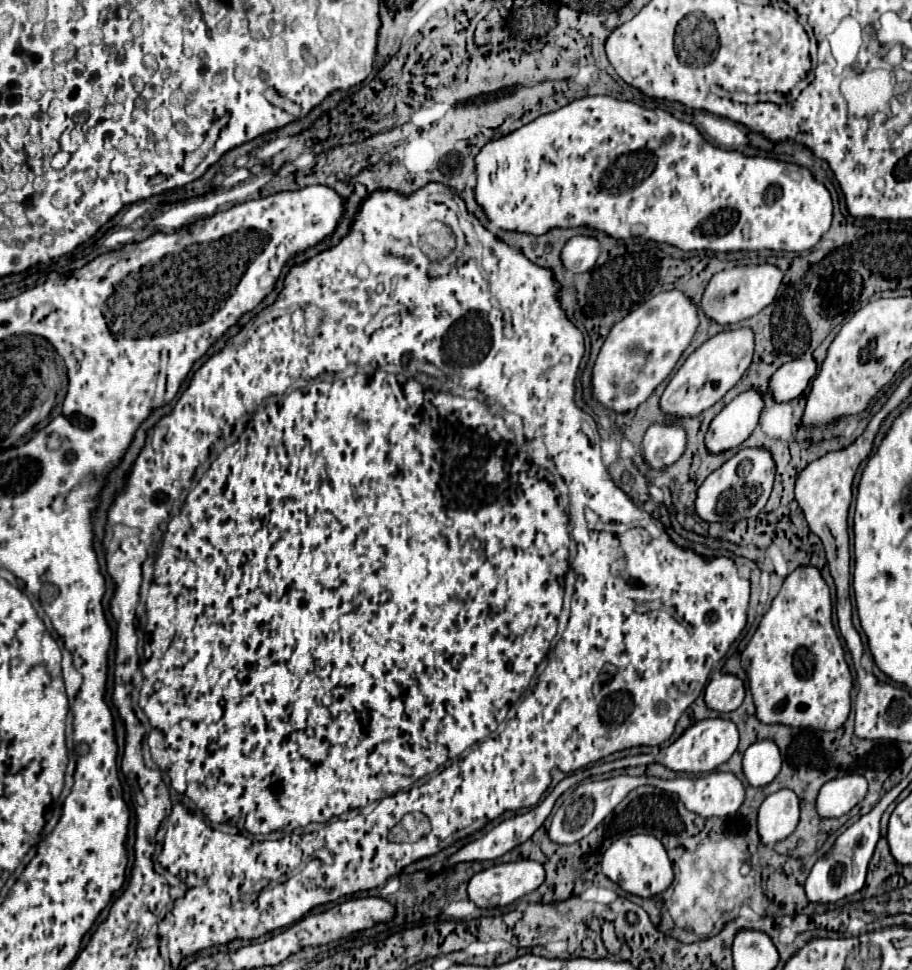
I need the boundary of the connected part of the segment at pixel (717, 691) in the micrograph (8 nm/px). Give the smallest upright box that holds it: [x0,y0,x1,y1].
[705,675,745,713]

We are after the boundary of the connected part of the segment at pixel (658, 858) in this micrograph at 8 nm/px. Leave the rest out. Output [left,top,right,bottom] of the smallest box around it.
[601,835,673,899]

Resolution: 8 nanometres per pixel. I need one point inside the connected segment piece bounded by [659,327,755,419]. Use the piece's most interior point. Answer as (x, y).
(709, 372)

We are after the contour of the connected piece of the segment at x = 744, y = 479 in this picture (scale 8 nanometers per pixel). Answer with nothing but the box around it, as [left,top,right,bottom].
[695,449,775,523]

